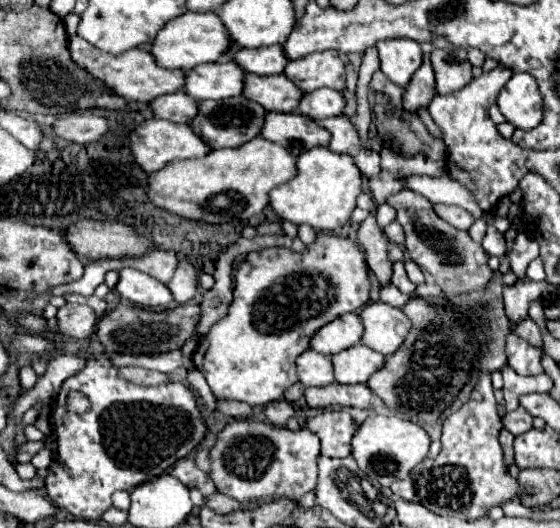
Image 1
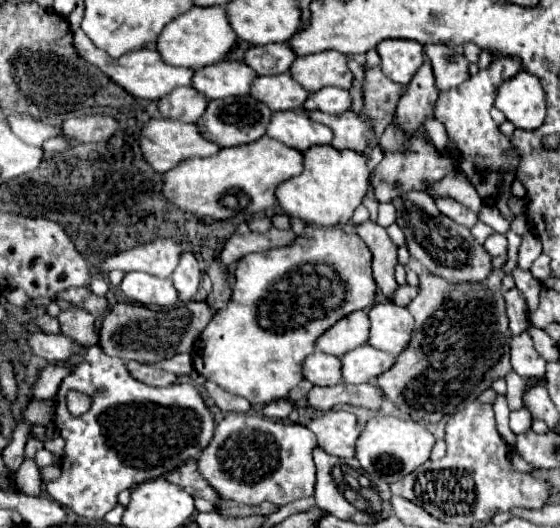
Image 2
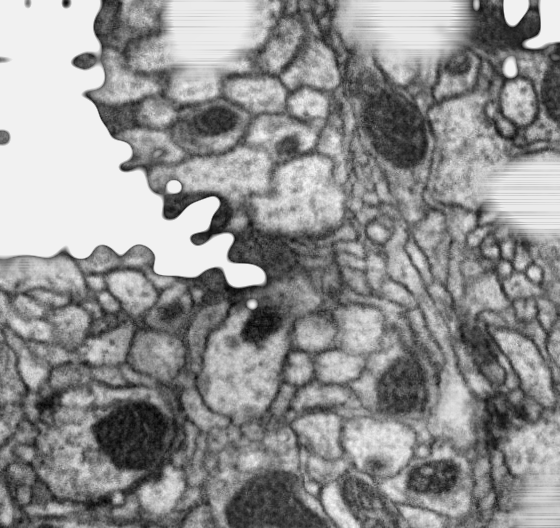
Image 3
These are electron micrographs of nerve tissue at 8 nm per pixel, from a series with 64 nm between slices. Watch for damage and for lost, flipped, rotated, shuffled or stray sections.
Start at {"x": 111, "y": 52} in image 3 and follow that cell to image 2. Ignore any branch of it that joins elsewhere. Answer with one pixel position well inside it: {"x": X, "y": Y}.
{"x": 143, "y": 73}

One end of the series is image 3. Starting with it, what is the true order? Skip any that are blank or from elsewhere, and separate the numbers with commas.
3, 1, 2

